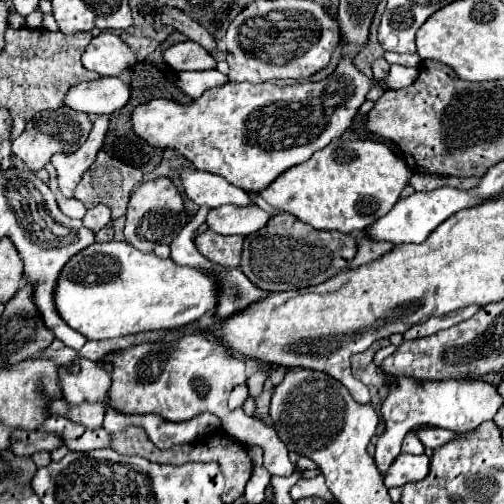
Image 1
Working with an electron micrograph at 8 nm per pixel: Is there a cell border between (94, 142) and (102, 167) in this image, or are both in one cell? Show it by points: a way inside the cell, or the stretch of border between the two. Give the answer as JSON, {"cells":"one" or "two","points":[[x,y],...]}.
{"cells":"two","points":[[73,197],[73,192],[81,181],[81,176],[93,165],[97,154],[102,149]]}

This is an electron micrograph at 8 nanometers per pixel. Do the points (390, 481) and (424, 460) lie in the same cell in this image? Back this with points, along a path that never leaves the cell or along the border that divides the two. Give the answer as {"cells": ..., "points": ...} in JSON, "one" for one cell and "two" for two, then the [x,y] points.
{"cells":"one","points":[[392,480],[396,471],[411,471]]}

